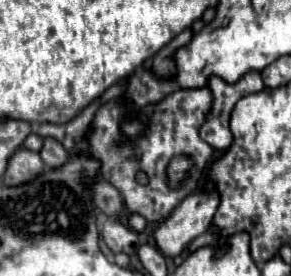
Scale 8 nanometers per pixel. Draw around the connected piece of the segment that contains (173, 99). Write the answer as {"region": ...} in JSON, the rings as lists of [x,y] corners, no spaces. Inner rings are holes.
{"region":[[[209,87],[201,89],[179,89],[167,95],[163,101],[143,107],[139,111],[133,109],[133,103],[125,97],[103,103],[91,123],[89,135],[89,155],[101,161],[101,177],[105,177],[111,185],[119,189],[123,195],[123,203],[129,213],[139,213],[147,221],[157,223],[171,215],[171,211],[197,187],[201,187],[211,159],[213,147],[199,139],[199,127],[205,123],[205,115],[209,115],[209,107],[213,107],[213,95]],[[137,119],[143,123],[145,131],[137,139],[125,139],[121,125],[125,121]],[[175,155],[191,155],[195,159],[195,167],[189,179],[183,185],[183,191],[165,191],[165,163],[169,163]],[[143,169],[149,175],[149,185],[139,185],[135,181],[135,173]]]}

